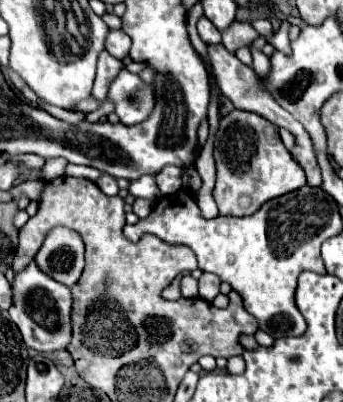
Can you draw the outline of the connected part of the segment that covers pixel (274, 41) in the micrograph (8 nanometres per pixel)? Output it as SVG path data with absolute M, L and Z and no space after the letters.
M283 21L279 31L276 31L272 36L270 43L277 51L283 51L285 55L291 55L291 41L289 41L289 27L291 23L289 21Z

